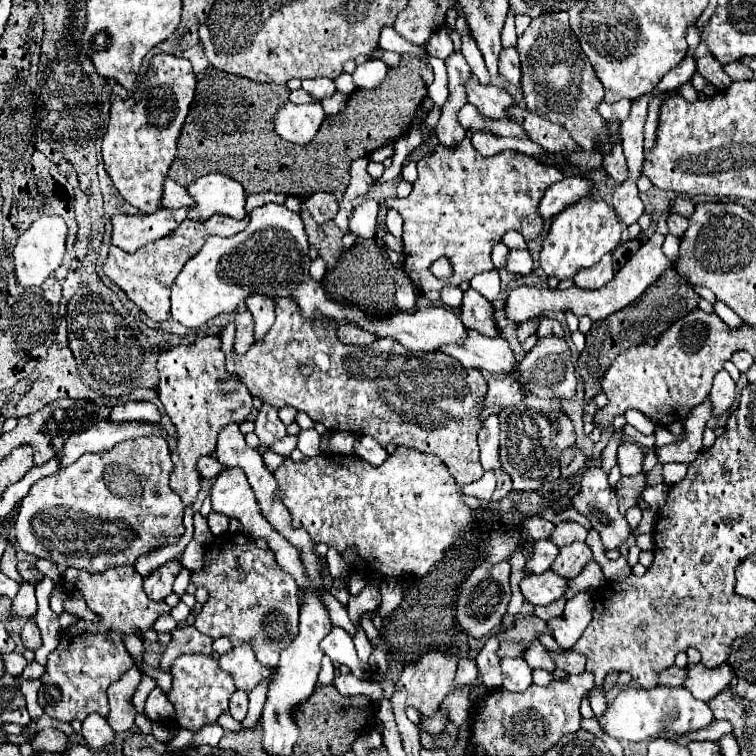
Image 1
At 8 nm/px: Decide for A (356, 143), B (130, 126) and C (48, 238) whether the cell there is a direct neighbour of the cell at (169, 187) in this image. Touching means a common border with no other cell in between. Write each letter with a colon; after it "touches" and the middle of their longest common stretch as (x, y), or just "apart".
A: touches (176, 182)
B: touches (162, 192)
C: apart

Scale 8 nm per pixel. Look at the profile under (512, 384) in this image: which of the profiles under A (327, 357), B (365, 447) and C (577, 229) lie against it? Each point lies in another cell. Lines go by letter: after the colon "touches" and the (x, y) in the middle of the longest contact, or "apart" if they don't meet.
A: touches (486, 392)
B: apart
C: apart

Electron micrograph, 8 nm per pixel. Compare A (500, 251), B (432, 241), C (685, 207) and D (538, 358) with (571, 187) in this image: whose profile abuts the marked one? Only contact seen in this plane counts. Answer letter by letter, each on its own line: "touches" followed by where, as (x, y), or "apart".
A: apart
B: touches (542, 198)
C: apart
D: apart

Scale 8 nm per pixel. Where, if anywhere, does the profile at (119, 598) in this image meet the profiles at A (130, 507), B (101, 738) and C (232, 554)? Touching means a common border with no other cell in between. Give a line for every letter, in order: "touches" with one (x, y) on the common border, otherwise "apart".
A: touches (99, 573)
B: touches (93, 713)
C: apart

